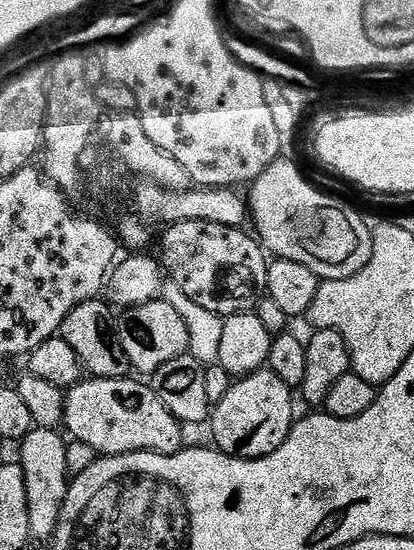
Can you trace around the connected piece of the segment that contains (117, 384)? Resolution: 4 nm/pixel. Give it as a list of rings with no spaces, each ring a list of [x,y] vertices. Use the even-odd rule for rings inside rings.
[[[130,376],[121,378],[84,379],[66,390],[62,424],[74,440],[88,444],[96,455],[116,457],[126,453],[178,453],[181,448],[179,429],[181,422],[167,410],[165,403],[150,384],[131,381]]]

